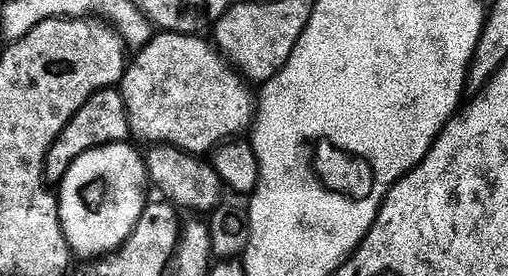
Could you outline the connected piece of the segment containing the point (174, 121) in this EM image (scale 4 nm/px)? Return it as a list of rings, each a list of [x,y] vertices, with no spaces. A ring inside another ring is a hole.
[[[159,32],[152,37],[151,41],[146,46],[138,51],[139,56],[130,63],[127,73],[123,76],[121,83],[121,93],[123,98],[127,101],[127,111],[131,117],[131,133],[137,139],[147,142],[146,144],[166,144],[175,146],[179,150],[186,151],[187,154],[196,156],[207,156],[216,148],[240,137],[239,134],[250,131],[252,129],[255,116],[257,113],[257,102],[253,97],[251,99],[252,87],[248,85],[242,74],[227,61],[226,57],[210,41],[207,42],[203,36],[192,36],[189,34],[173,34],[170,32]]]

